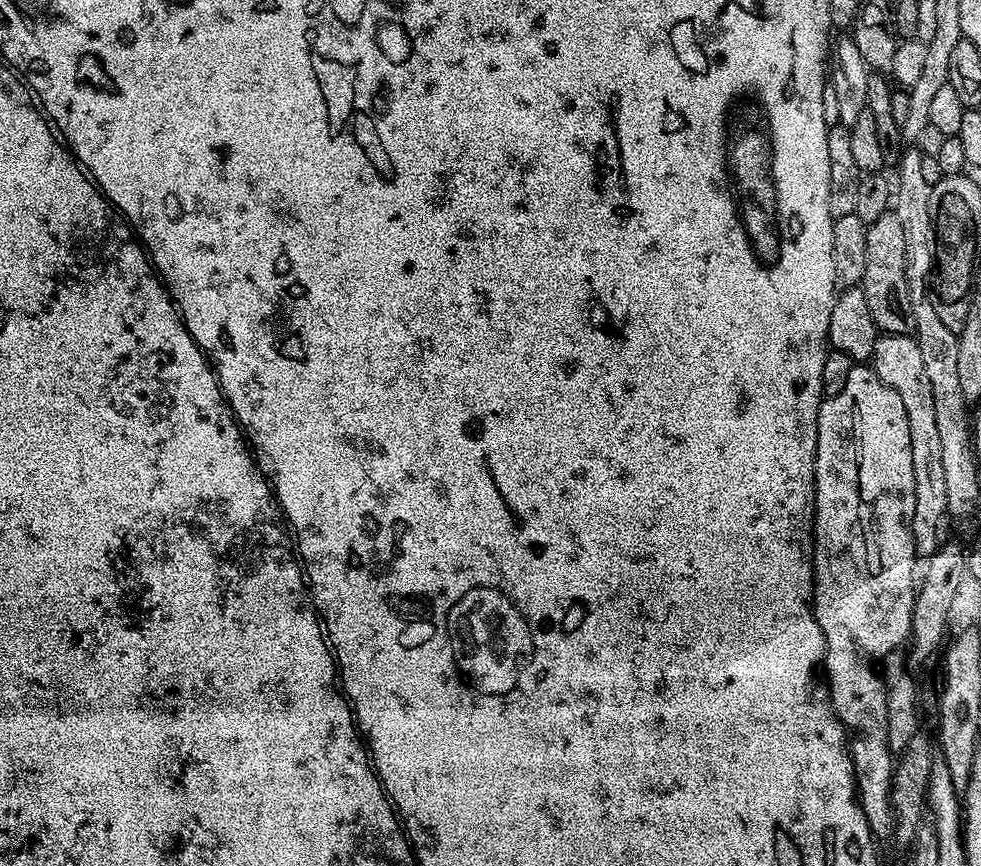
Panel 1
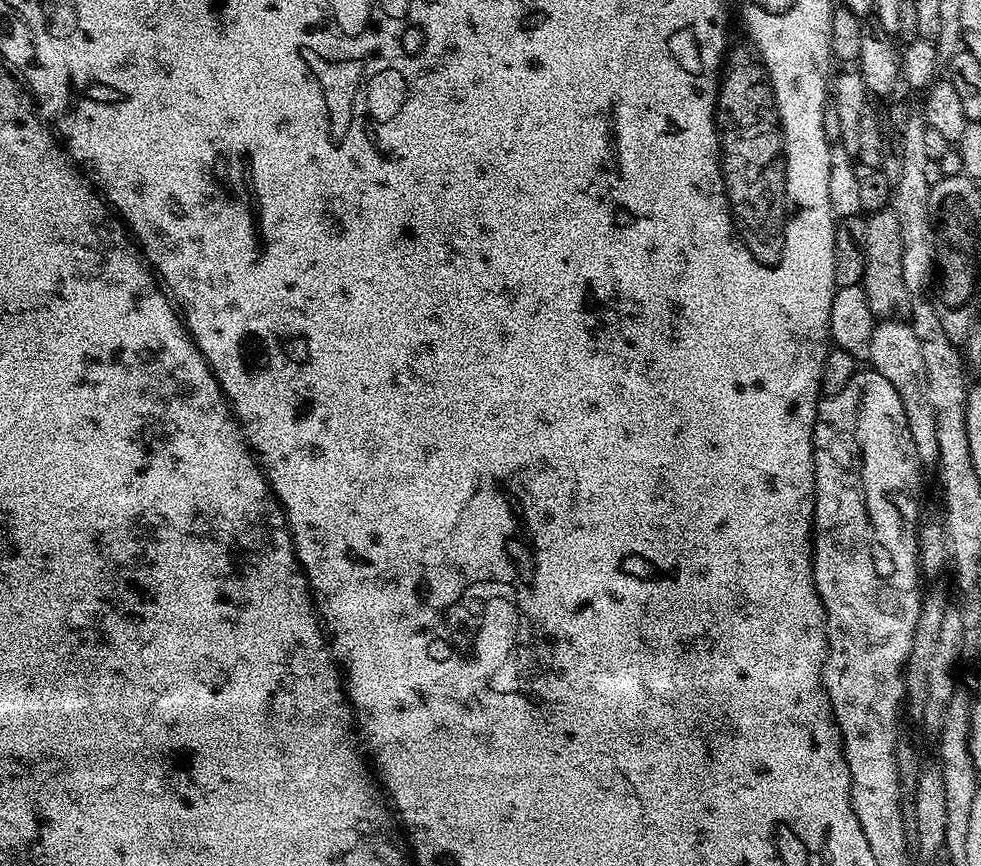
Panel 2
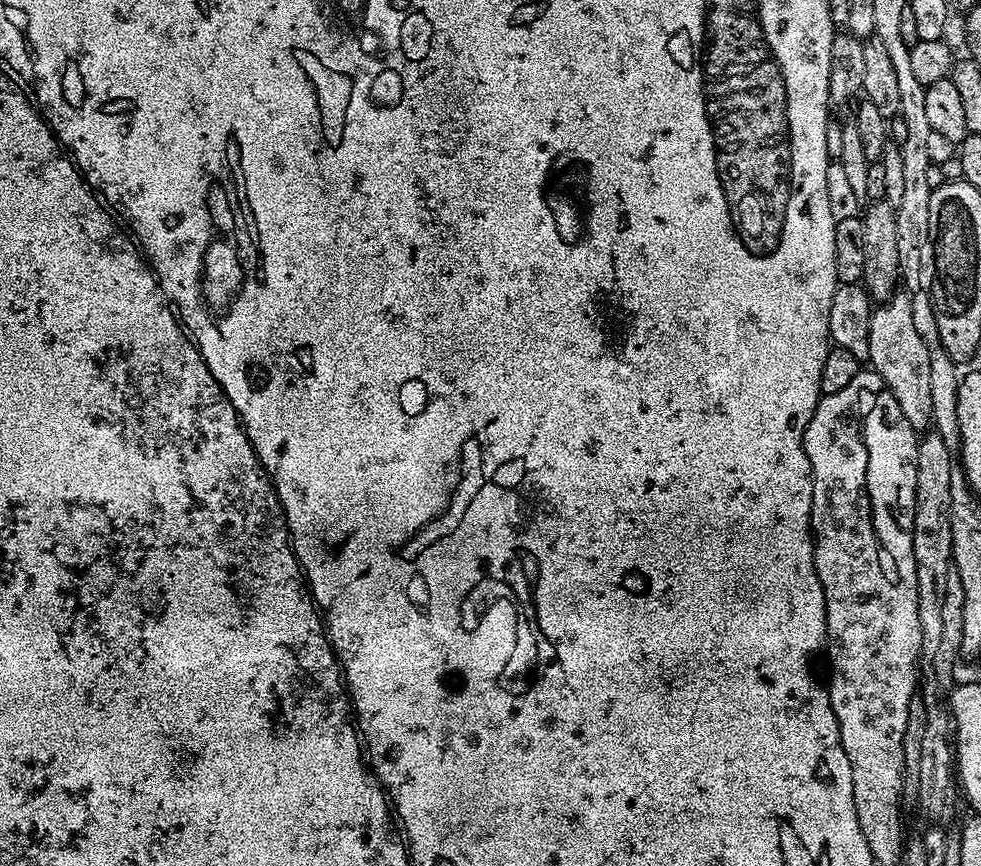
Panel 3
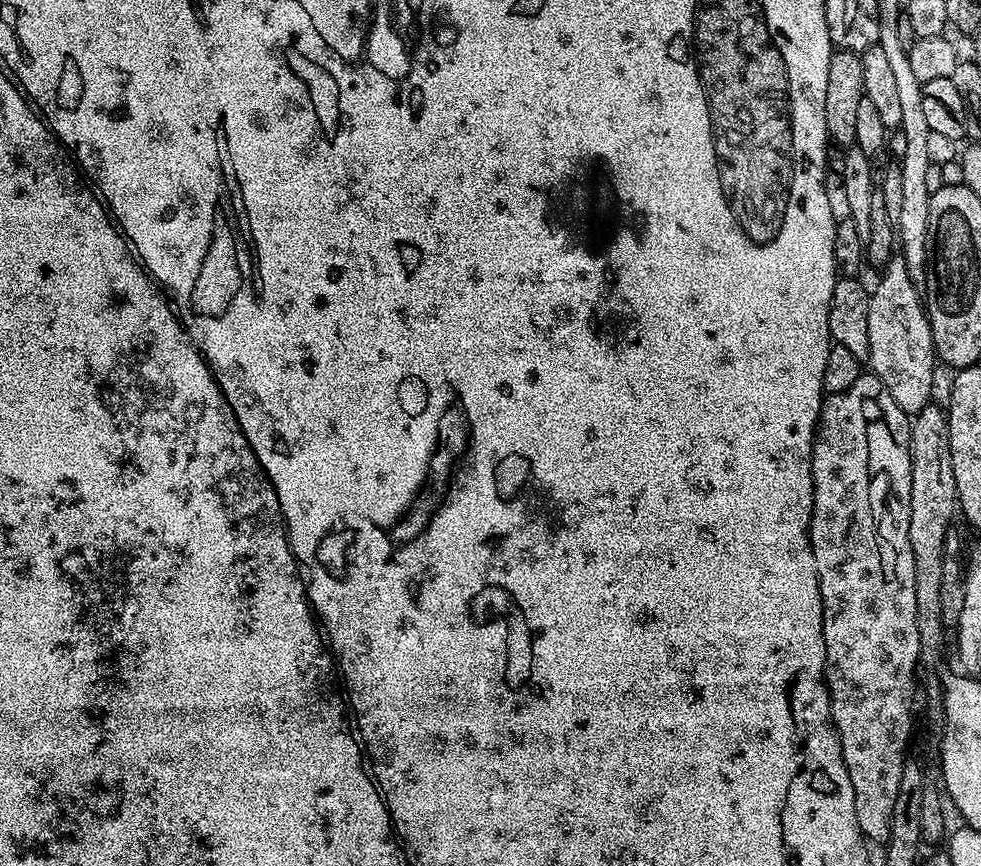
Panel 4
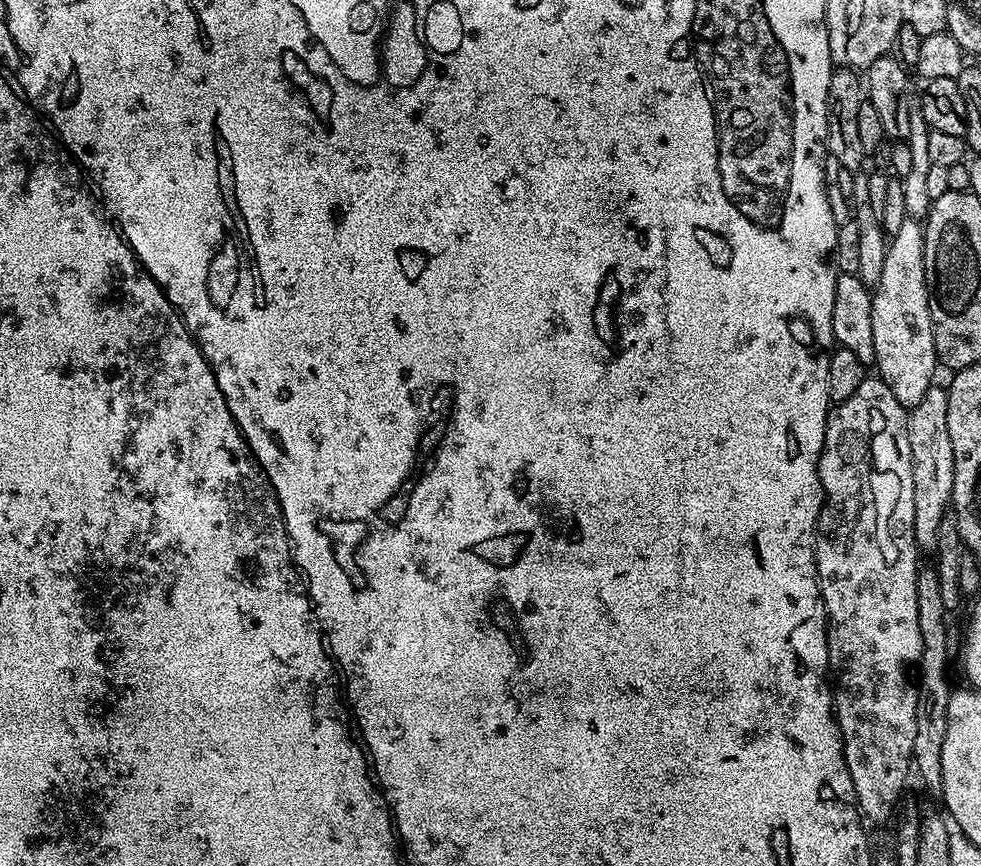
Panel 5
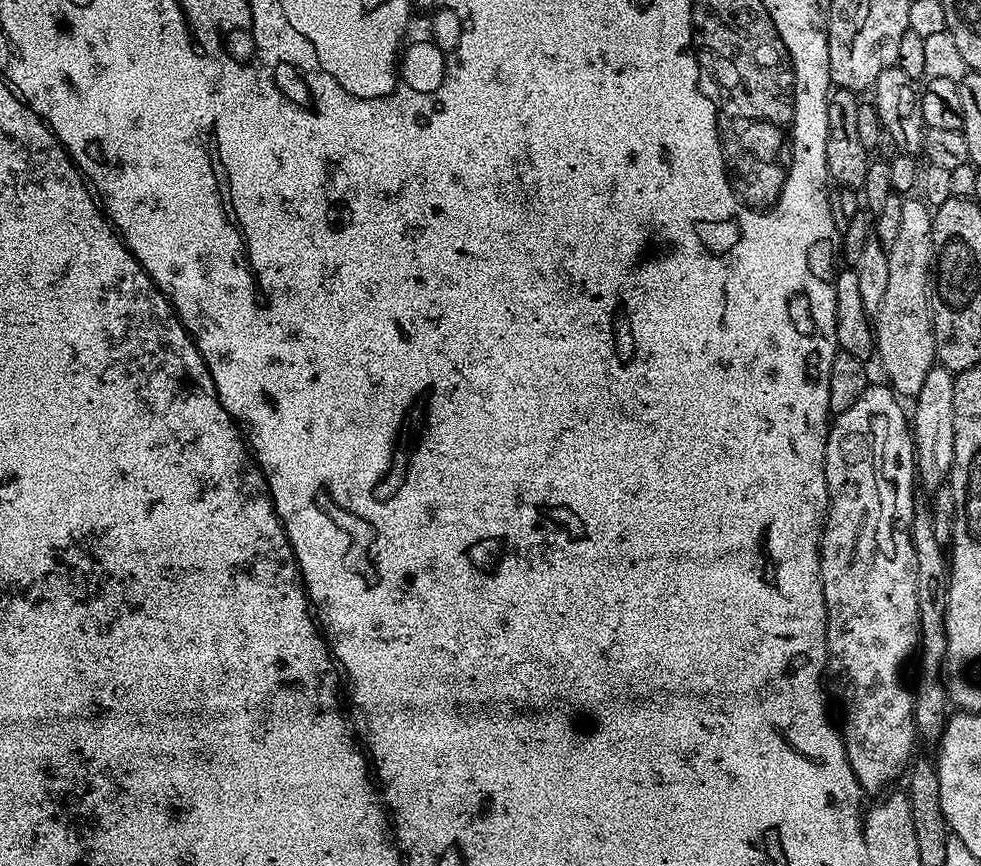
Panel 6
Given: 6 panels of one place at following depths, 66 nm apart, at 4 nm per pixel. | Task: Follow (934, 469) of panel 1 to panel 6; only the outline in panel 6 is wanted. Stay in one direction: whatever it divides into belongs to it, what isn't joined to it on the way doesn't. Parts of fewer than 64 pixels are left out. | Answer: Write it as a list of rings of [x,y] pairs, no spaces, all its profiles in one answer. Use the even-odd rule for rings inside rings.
[[[908,198],[904,200],[902,206],[902,222],[900,224],[898,239],[894,242],[894,246],[888,249],[888,277],[886,278],[886,295],[882,298],[882,306],[879,312],[874,316],[874,331],[876,334],[876,351],[875,355],[880,356],[880,364],[884,367],[884,372],[888,375],[887,383],[893,392],[901,398],[914,398],[918,394],[918,390],[922,390],[922,382],[926,382],[926,374],[930,374],[930,370],[937,363],[936,359],[936,343],[934,342],[934,334],[932,333],[932,314],[930,311],[930,269],[932,262],[932,213],[933,209],[925,204],[923,199]]]

